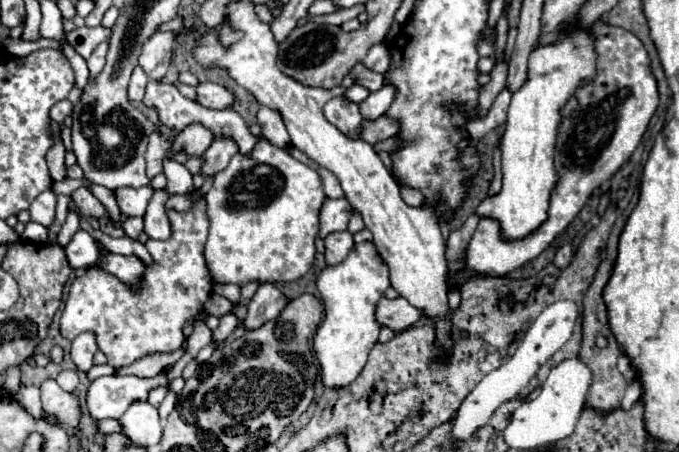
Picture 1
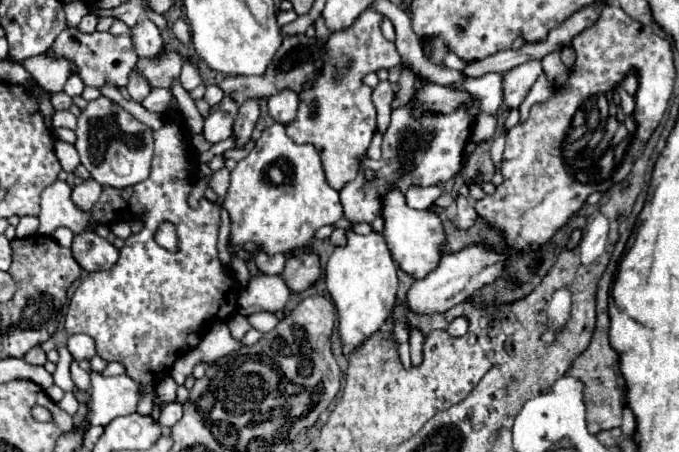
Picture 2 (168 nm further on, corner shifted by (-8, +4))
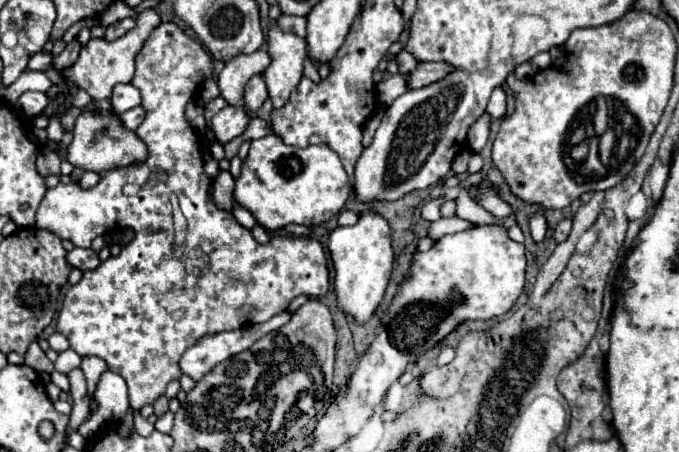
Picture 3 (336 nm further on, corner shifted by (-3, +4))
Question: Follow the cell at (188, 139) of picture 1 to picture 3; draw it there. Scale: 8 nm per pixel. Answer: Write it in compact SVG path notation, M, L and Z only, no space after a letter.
M225 106L211 118L211 128L219 142L227 144L245 132L249 120L251 114L245 110L245 106Z

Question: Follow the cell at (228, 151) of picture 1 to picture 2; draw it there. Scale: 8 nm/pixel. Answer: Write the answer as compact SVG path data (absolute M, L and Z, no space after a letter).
M246 100L238 114L236 114L236 122L234 122L234 142L236 148L244 148L250 142L250 134L254 130L254 124L258 120L260 108L258 108L258 100Z

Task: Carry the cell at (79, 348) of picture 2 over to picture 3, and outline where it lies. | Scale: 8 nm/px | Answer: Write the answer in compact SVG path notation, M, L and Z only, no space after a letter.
M51 334L49 338L47 338L47 342L49 342L49 346L51 346L51 350L55 350L55 352L63 352L63 350L67 350L69 348L69 340L63 336L63 334Z

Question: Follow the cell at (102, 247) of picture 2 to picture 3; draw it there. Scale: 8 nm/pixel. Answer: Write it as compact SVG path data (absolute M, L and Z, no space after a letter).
M73 248L71 252L67 252L65 260L67 260L69 266L79 268L81 272L83 270L93 270L101 264L98 254L95 254L91 248Z

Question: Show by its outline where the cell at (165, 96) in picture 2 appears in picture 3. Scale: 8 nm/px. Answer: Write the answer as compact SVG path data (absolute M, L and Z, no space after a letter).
M137 106L137 108L133 108L133 110L129 110L129 112L125 112L125 114L119 116L121 124L123 124L127 130L131 130L131 132L137 130L137 126L143 122L143 118L145 118L145 110L143 110L141 106Z

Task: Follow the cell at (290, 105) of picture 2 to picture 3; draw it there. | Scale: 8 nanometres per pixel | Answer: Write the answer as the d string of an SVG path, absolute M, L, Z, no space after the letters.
M271 22L267 34L267 52L271 56L271 64L265 68L263 76L273 108L281 108L287 104L291 90L303 78L307 46L303 38L293 32L283 32L277 22Z

